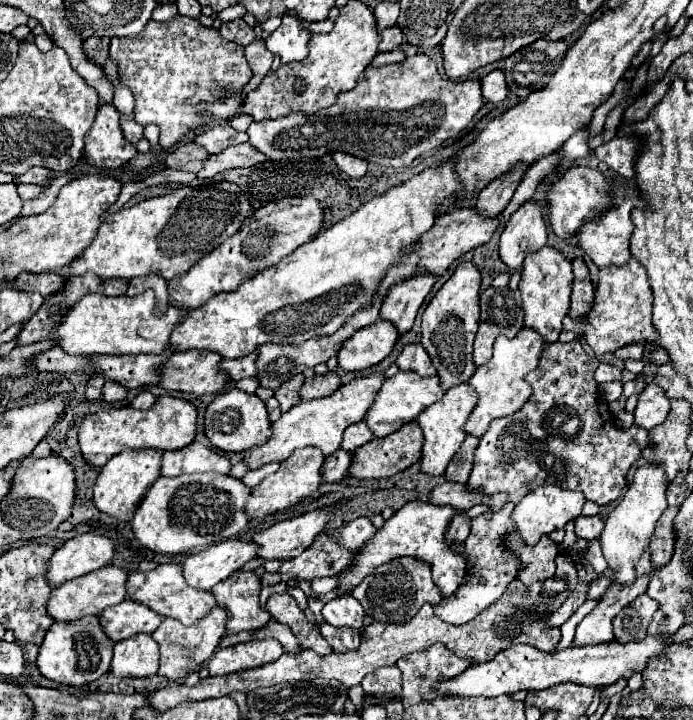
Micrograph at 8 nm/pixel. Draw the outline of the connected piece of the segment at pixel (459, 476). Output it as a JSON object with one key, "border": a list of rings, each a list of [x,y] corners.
{"border":[[[468,434],[466,436],[466,440],[464,440],[464,444],[460,446],[460,450],[454,454],[454,458],[450,460],[450,464],[448,464],[448,468],[446,468],[446,480],[450,480],[450,482],[468,482],[468,476],[470,476],[470,472],[472,472],[472,464],[474,464],[474,452],[476,452],[476,448],[478,448],[478,444],[480,444],[480,438],[478,436],[472,436],[472,434]]]}

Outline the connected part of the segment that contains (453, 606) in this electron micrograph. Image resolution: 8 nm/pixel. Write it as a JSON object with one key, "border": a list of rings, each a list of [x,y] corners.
{"border":[[[506,502],[498,512],[490,510],[472,520],[470,536],[466,538],[464,544],[466,544],[466,554],[470,556],[468,570],[474,572],[474,578],[466,582],[464,586],[460,586],[452,596],[446,596],[440,604],[434,606],[440,620],[446,620],[450,624],[466,624],[468,620],[476,618],[484,608],[494,604],[506,592],[508,584],[516,578],[520,568],[518,558],[514,558],[514,554],[502,546],[502,536],[506,536],[506,532],[516,530],[514,520],[510,518],[512,510],[514,510],[514,504]]]}

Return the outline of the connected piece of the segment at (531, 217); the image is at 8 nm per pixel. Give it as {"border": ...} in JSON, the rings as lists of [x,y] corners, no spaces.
{"border":[[[528,200],[508,220],[500,236],[500,258],[508,264],[508,268],[522,268],[528,252],[536,252],[546,246],[546,224],[542,210],[544,204]]]}

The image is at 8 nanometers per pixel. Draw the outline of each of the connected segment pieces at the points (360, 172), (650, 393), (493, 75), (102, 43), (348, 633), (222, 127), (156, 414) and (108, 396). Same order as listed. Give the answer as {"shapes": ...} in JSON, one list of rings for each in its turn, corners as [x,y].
{"shapes":[[[[336,152],[336,154],[332,154],[332,158],[338,164],[338,168],[344,170],[350,178],[362,178],[366,174],[368,164],[362,158],[356,158],[356,156],[350,156],[344,152]]],[[[648,384],[638,398],[638,406],[634,410],[634,424],[652,430],[654,426],[666,420],[668,412],[670,412],[670,402],[664,396],[664,390],[660,386]]],[[[492,70],[488,76],[482,78],[482,96],[488,102],[502,102],[508,94],[504,72],[502,70]]],[[[88,38],[84,40],[84,54],[88,60],[92,60],[96,66],[104,66],[108,60],[108,48],[110,48],[110,38]]],[[[326,622],[320,624],[320,630],[322,630],[322,636],[326,636],[330,646],[334,648],[334,652],[350,652],[350,650],[356,650],[362,644],[362,638],[360,638],[358,630],[334,628]]],[[[218,124],[216,128],[210,128],[208,132],[198,134],[196,140],[194,140],[194,144],[202,146],[208,154],[218,154],[224,148],[234,146],[234,144],[242,144],[246,140],[248,140],[246,132],[234,130],[230,124]]],[[[160,396],[150,410],[136,410],[124,406],[88,414],[78,430],[78,440],[86,462],[96,468],[102,468],[112,456],[128,448],[132,450],[158,448],[162,452],[184,448],[194,440],[196,426],[198,426],[198,410],[192,402],[174,396]]],[[[106,380],[104,390],[102,390],[102,400],[104,402],[118,402],[118,400],[124,400],[126,394],[128,394],[128,390],[124,386],[120,386],[118,382]]]]}

